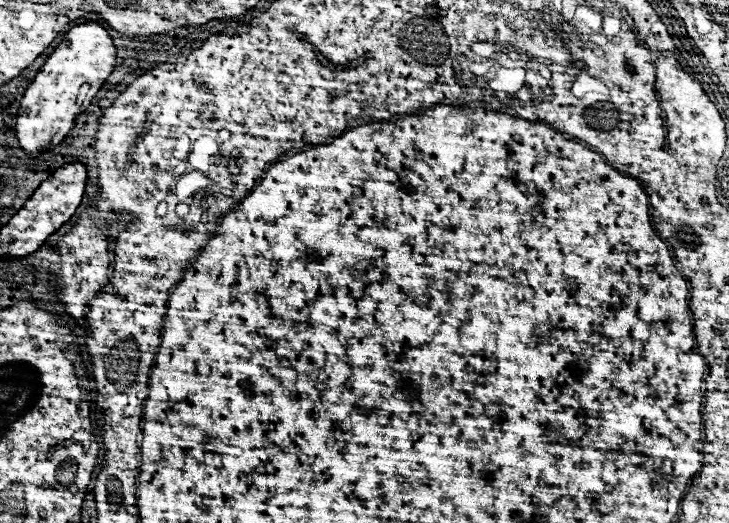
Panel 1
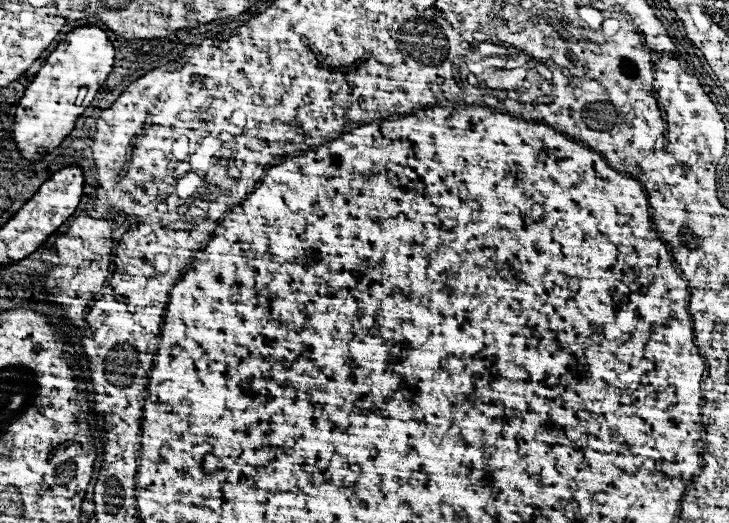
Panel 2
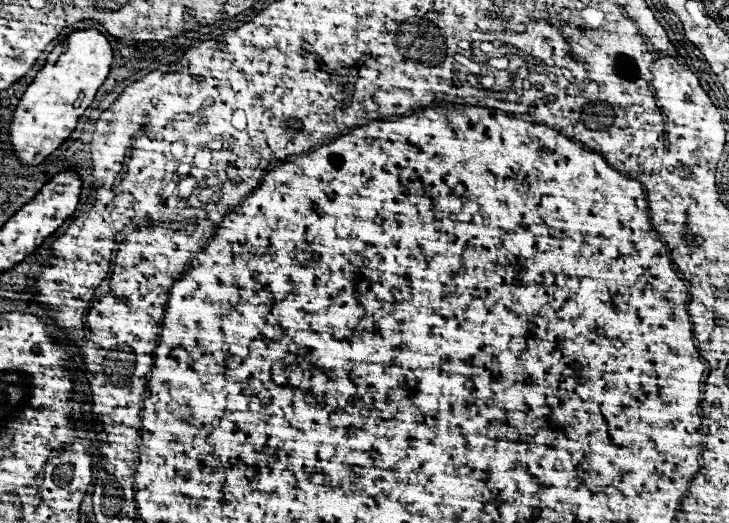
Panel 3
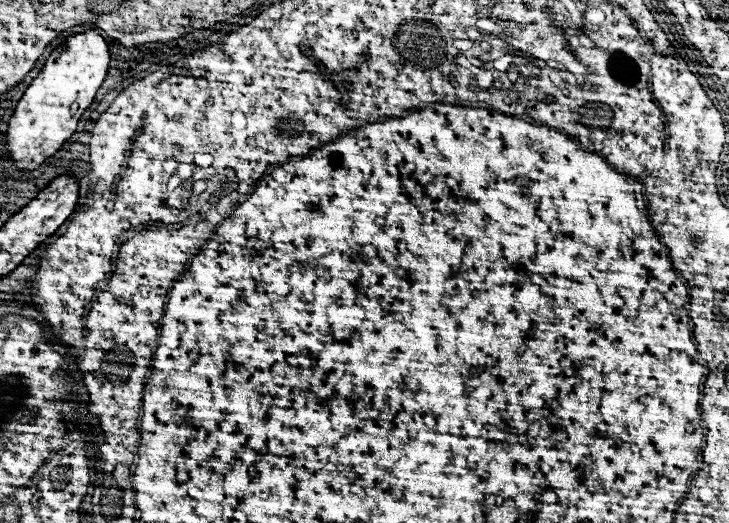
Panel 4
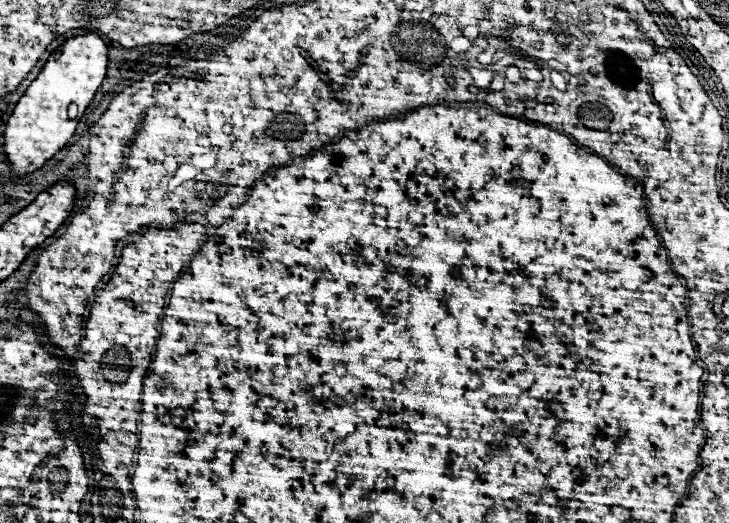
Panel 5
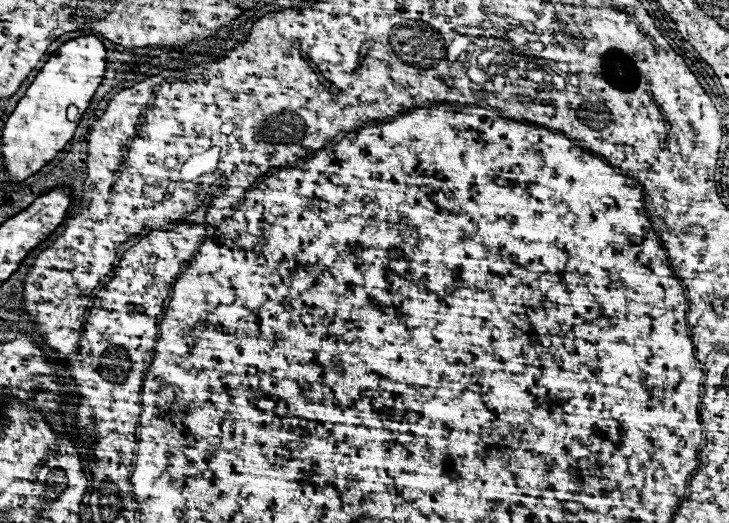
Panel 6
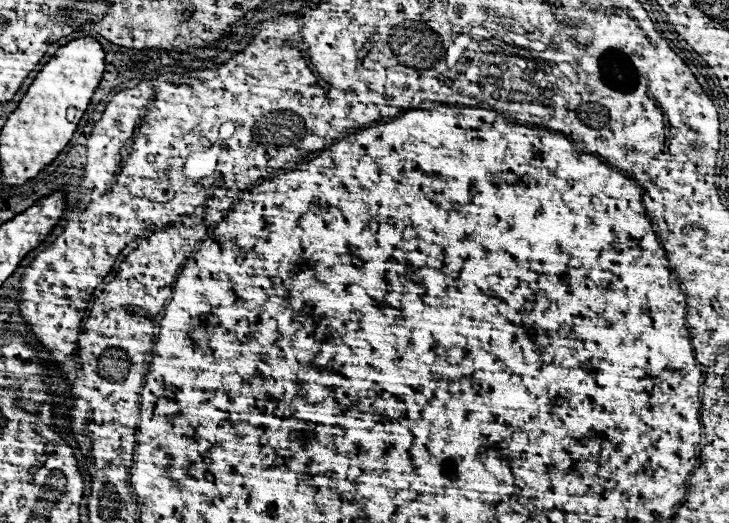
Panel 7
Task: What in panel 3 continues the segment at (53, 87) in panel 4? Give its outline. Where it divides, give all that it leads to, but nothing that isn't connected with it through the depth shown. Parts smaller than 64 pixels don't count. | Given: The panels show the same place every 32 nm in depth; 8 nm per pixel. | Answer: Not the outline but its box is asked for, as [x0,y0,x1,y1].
[10,28,112,166]

